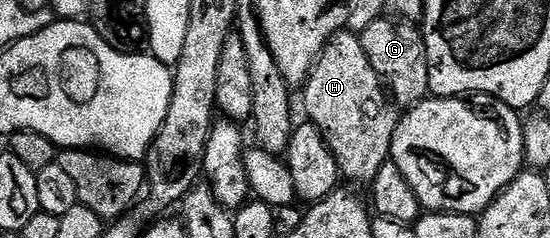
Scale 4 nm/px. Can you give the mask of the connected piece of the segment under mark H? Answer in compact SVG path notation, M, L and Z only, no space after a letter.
M349 31L336 33L312 67L310 78L306 80L301 93L306 113L310 116L307 117L309 124L316 126L320 135L324 135L324 139L330 144L331 151L336 155L339 174L345 180L347 177L348 180L355 181L350 182L355 186L369 186L376 179L376 171L380 171L380 167L384 167L384 163L390 160L392 135L396 135L400 109L392 100L382 76L376 71L376 67L372 67L368 55L364 55L361 36Z

